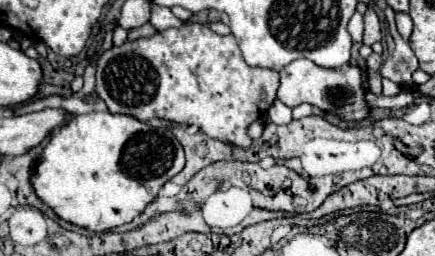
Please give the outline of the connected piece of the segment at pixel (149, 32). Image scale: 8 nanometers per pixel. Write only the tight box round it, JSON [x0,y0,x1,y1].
[128,22,156,40]

